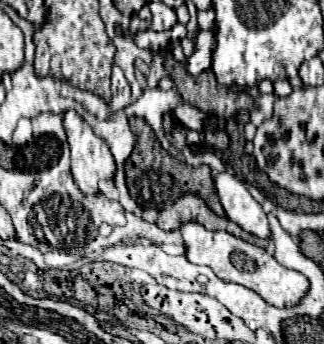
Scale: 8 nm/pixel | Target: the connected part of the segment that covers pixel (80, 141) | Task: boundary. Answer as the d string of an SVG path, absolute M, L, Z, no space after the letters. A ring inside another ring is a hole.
M75 111L65 113L63 117L65 121L65 131L69 137L69 145L71 145L71 173L73 179L77 183L77 187L85 193L85 195L97 195L99 187L97 183L103 179L113 179L115 175L115 161L113 155L109 153L109 147L105 145L105 141L101 141L93 129L89 129L89 125L85 125L85 119L81 115L77 115Z

